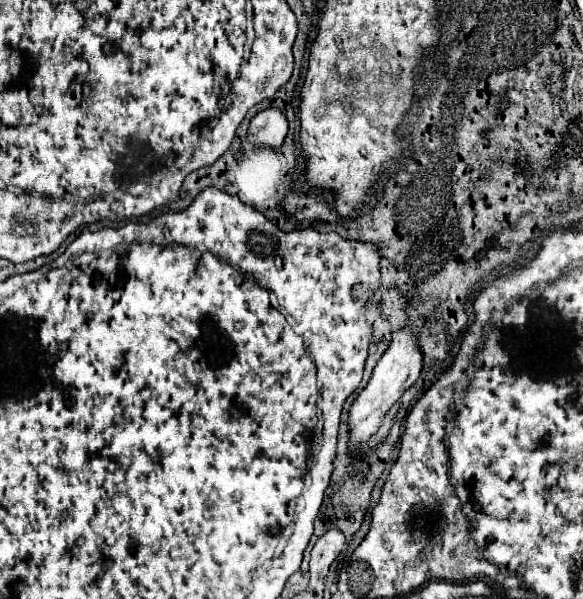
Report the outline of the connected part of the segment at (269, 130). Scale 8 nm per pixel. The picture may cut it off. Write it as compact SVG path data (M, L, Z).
M268 108L252 118L246 140L254 148L280 148L286 138L286 132L288 120L276 108Z

